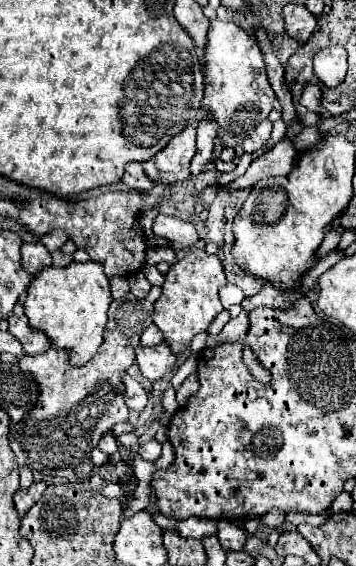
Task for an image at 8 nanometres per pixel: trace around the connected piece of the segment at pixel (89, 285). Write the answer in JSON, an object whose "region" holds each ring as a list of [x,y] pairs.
{"region":[[[72,262],[66,268],[44,268],[28,288],[24,302],[24,314],[30,328],[44,332],[50,344],[68,352],[70,366],[82,366],[96,354],[102,344],[102,332],[106,326],[106,312],[112,302],[108,276],[98,262]]]}

